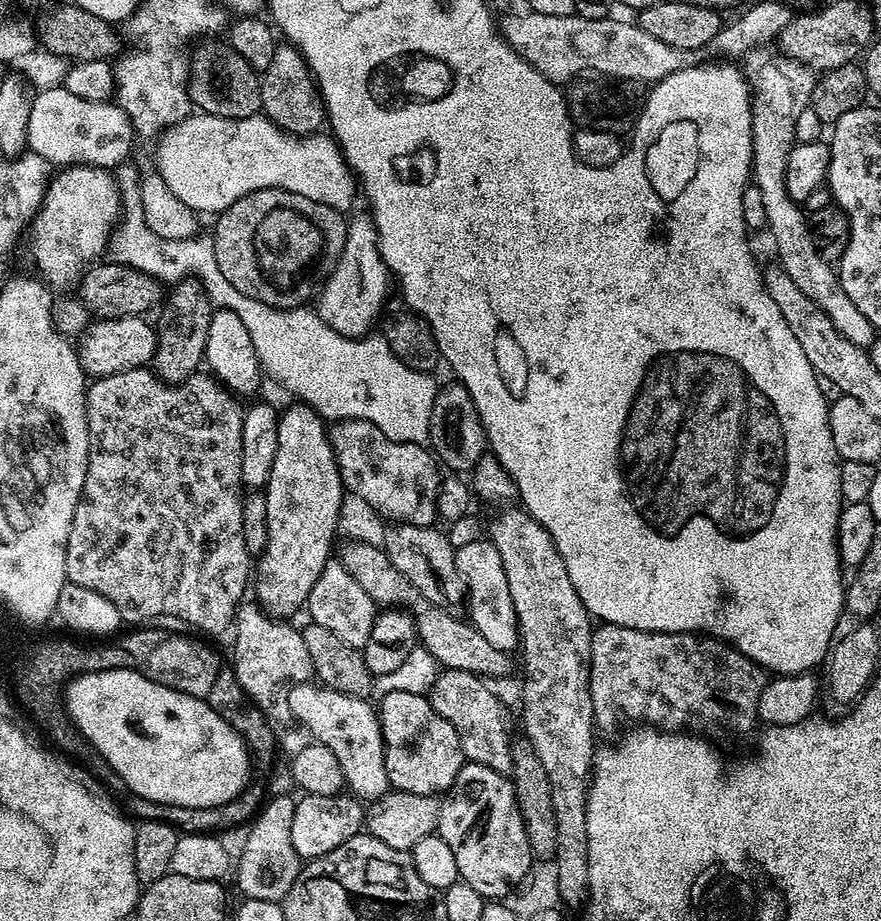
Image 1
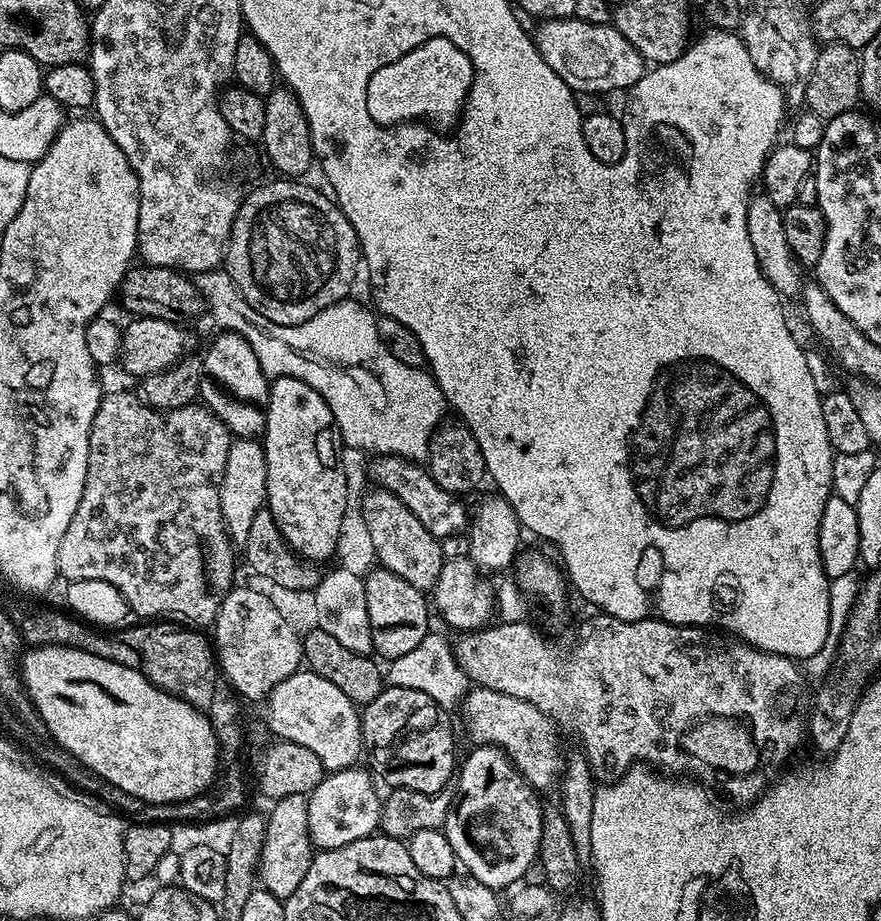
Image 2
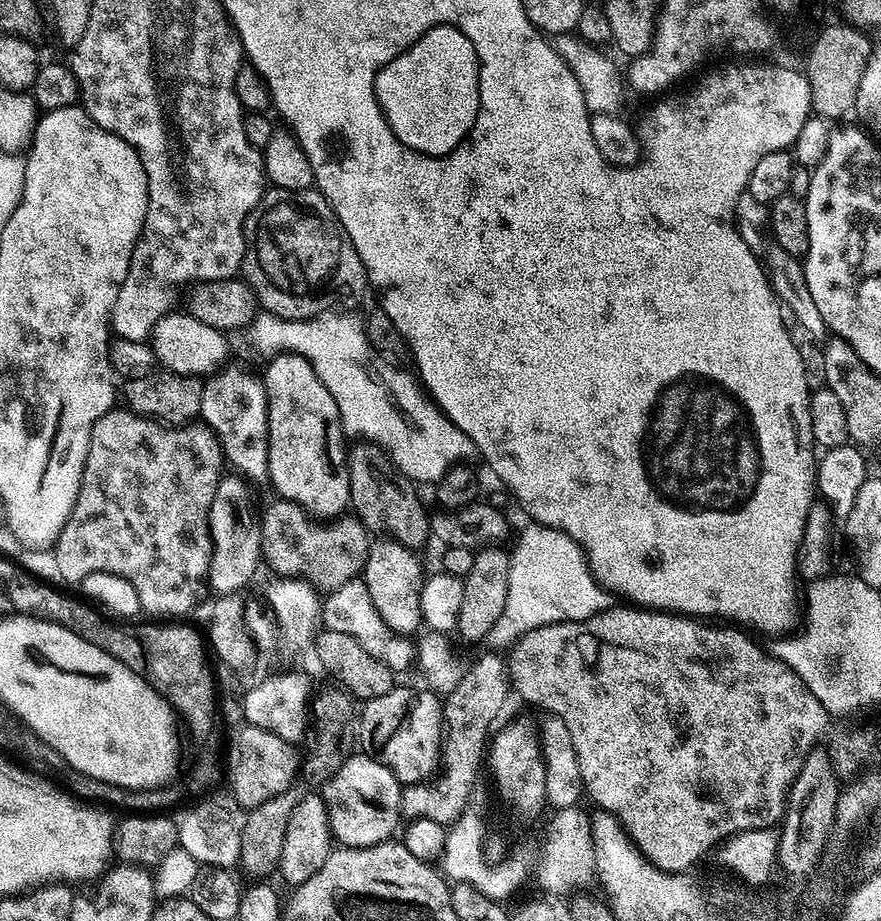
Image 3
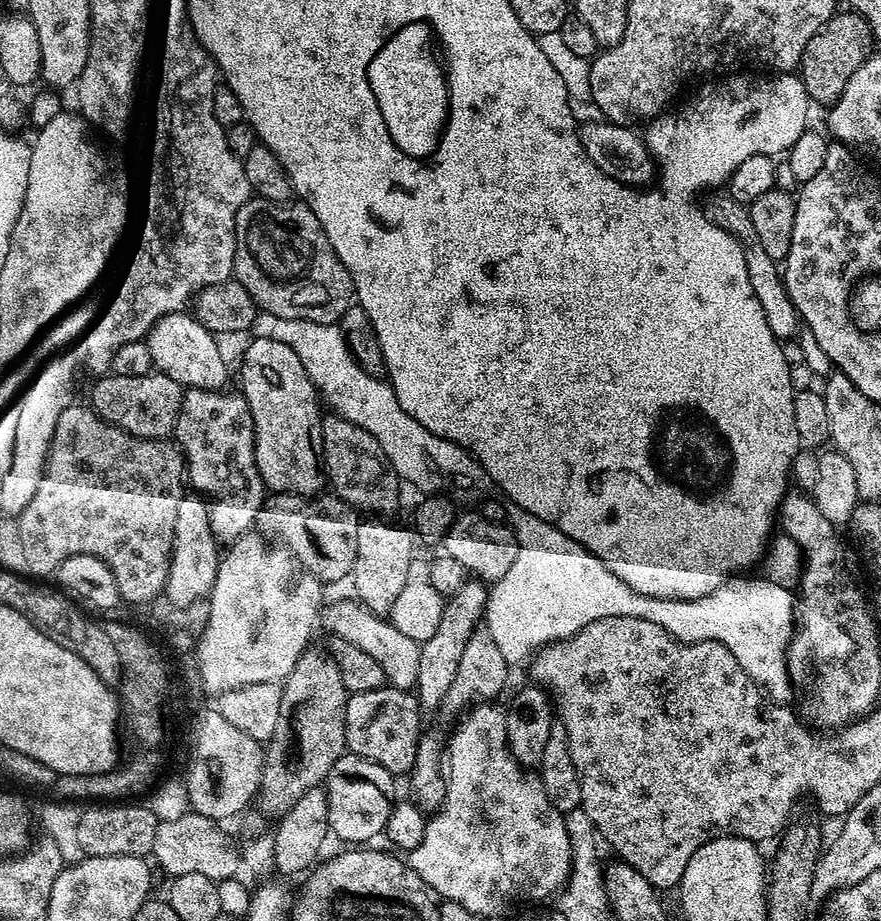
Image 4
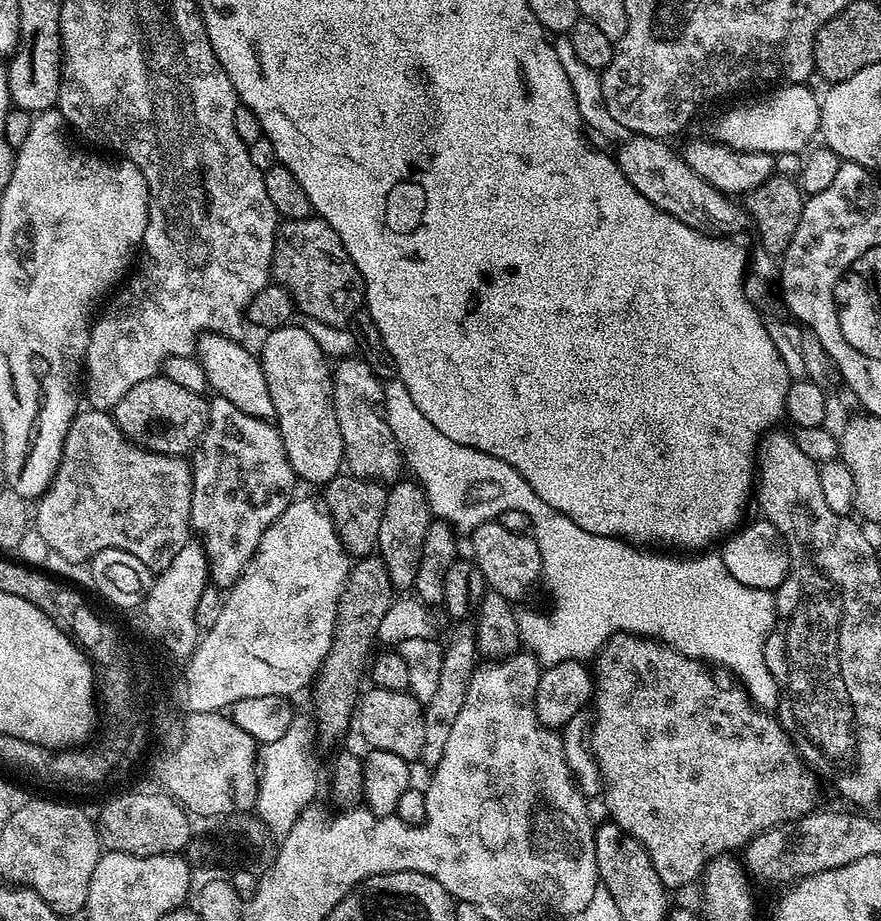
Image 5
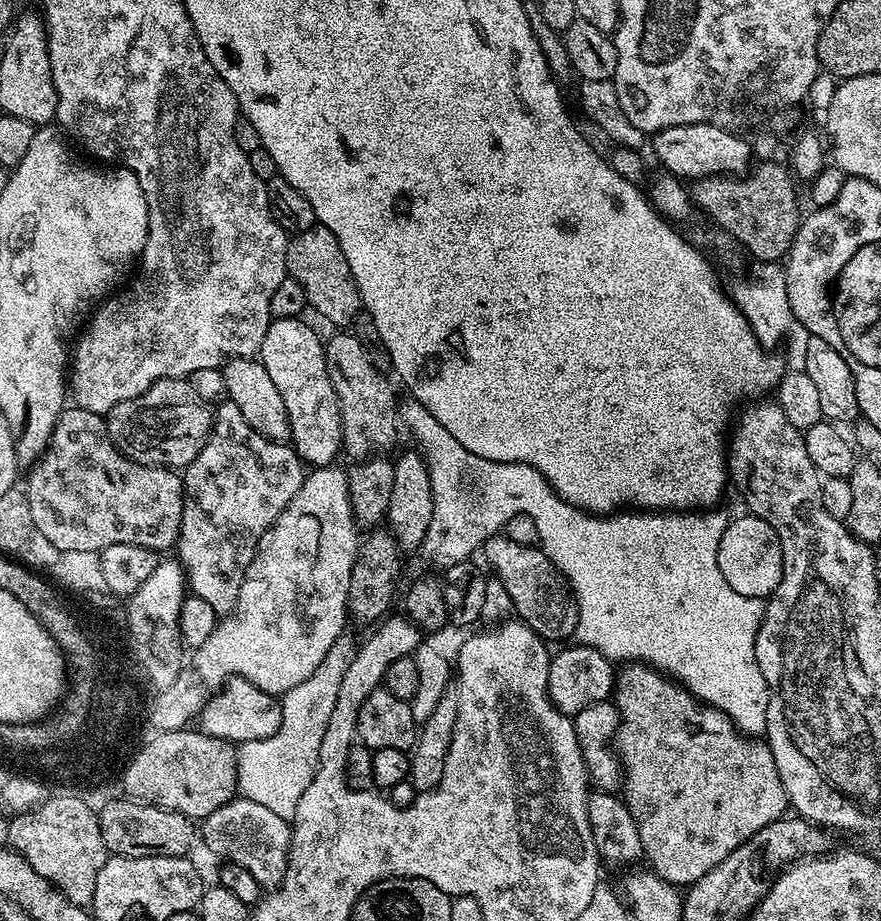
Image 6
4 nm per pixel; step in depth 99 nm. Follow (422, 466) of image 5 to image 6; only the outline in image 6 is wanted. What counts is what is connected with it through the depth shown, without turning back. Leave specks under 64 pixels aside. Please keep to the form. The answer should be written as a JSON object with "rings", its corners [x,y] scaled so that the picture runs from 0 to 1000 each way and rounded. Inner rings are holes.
{"rings":[[[460,433],[452,443],[452,452],[459,460],[477,477],[474,490],[481,496],[486,514],[488,515],[488,532],[493,536],[493,562],[488,562],[488,575],[484,575],[484,584],[479,592],[479,600],[490,612],[503,613],[505,610],[527,610],[532,607],[536,598],[544,596],[555,582],[564,581],[569,577],[571,569],[577,569],[581,565],[581,556],[591,556],[595,560],[600,560],[608,568],[608,573],[617,578],[615,594],[624,606],[624,610],[633,620],[639,623],[645,631],[646,638],[654,649],[654,661],[656,662],[656,675],[654,676],[653,694],[667,704],[679,704],[691,717],[696,719],[725,719],[728,721],[739,721],[741,725],[748,725],[750,730],[763,735],[764,738],[776,744],[791,760],[808,765],[809,769],[817,769],[824,776],[835,785],[839,794],[855,800],[862,800],[867,795],[869,788],[869,775],[872,774],[872,758],[874,748],[869,736],[865,736],[865,727],[858,718],[856,710],[856,697],[863,683],[863,673],[867,670],[869,659],[866,650],[847,645],[838,645],[838,641],[829,637],[829,632],[820,628],[820,619],[815,619],[815,588],[824,575],[829,560],[827,557],[813,556],[817,554],[759,554],[757,556],[746,556],[743,554],[704,554],[698,558],[681,559],[671,556],[663,556],[658,552],[653,552],[650,547],[645,547],[637,541],[628,530],[622,527],[622,521],[614,512],[606,510],[596,504],[575,504],[574,502],[561,502],[552,497],[543,497],[543,493],[533,493],[524,480],[515,477],[515,471],[497,458],[479,440],[470,433]]]}

